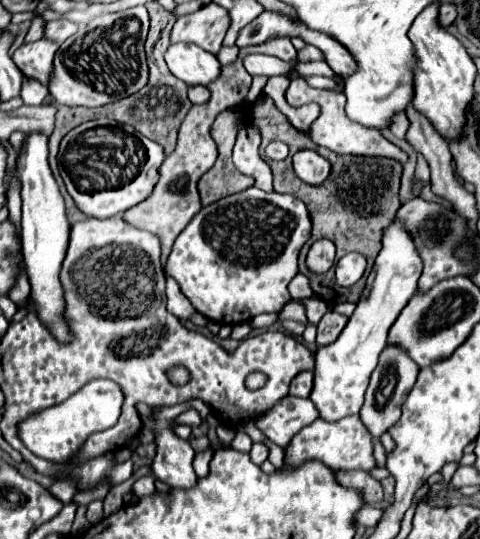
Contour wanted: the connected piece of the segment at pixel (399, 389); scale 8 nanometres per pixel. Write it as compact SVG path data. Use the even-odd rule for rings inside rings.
M386 347L382 351L378 367L374 369L374 373L370 377L364 405L360 409L360 419L374 439L378 439L382 433L386 433L400 419L400 407L402 407L408 391L414 387L416 375L418 375L416 363L412 363L412 359L408 359L408 355L404 355L404 351L400 351L398 347Z

